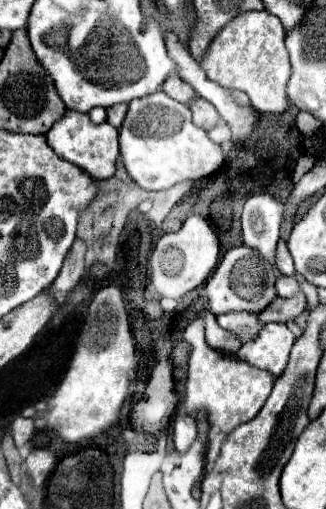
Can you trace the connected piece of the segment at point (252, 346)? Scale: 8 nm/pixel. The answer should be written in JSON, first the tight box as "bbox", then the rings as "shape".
{"bbox":[238,324,296,380],"shape":[[[266,324],[256,340],[246,342],[238,350],[238,358],[270,372],[276,380],[284,372],[284,366],[288,366],[294,340],[296,338],[286,324]]]}

